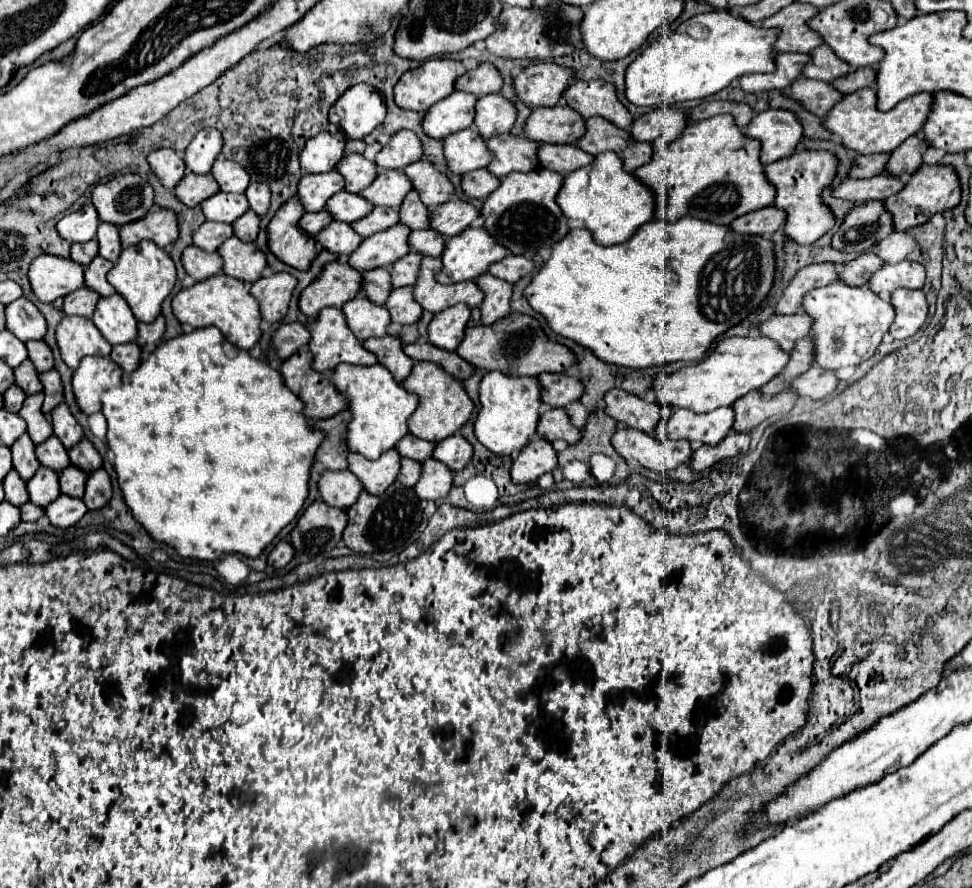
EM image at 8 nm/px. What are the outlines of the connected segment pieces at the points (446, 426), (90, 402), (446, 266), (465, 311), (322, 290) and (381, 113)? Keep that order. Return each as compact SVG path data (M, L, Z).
M416 362L412 366L408 380L402 380L402 386L404 390L410 390L412 394L418 396L418 410L410 416L408 422L408 432L416 438L428 442L440 442L456 434L474 410L474 402L468 398L462 382L454 380L450 374L446 374L440 366L432 362Z
M86 356L72 374L72 390L84 414L100 412L100 394L122 382L122 370L104 356Z
M466 228L462 234L448 238L440 256L442 270L436 280L442 284L454 284L464 280L476 280L488 272L488 266L502 260L508 254L484 228Z
M452 306L446 308L442 314L436 314L428 324L428 342L436 348L454 352L464 336L468 318L470 318L468 306Z
M330 262L322 268L320 276L302 290L298 308L302 314L316 318L326 306L342 308L348 300L356 298L362 288L360 272L350 268L348 262Z
M356 84L346 90L330 108L328 122L336 124L350 140L362 140L384 122L386 104L368 84Z

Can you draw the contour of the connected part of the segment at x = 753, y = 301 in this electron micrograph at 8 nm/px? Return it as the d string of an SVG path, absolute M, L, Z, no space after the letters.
M684 216L678 222L654 222L654 220L646 222L626 242L614 244L614 246L596 244L586 228L570 230L566 234L566 238L562 238L562 242L552 246L550 258L544 262L544 266L538 270L538 274L532 278L532 282L526 286L524 298L530 302L534 312L538 312L546 318L550 330L554 330L556 334L570 338L576 344L592 350L592 354L606 364L616 364L616 366L638 370L638 368L648 368L648 366L664 366L664 364L678 362L678 360L682 360L682 362L700 360L708 352L710 344L714 342L714 338L718 334L722 334L728 328L742 322L764 300L764 296L772 288L772 278L774 278L774 252L772 252L772 242L768 238L740 236L740 234L734 234L728 226L718 226L712 222L702 222L692 216Z

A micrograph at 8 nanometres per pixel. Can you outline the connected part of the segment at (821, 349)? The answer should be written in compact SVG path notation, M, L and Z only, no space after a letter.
M832 282L830 286L810 290L802 300L802 312L812 318L810 338L814 344L814 364L822 370L840 370L860 364L874 356L894 320L894 308L866 286L848 286Z

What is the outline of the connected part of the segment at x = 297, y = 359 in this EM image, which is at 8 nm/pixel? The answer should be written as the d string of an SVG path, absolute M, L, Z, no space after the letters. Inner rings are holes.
M300 348L288 360L282 362L280 374L284 384L304 402L302 414L310 420L326 420L346 410L346 402L334 390L332 382L312 370L312 354L308 348Z

